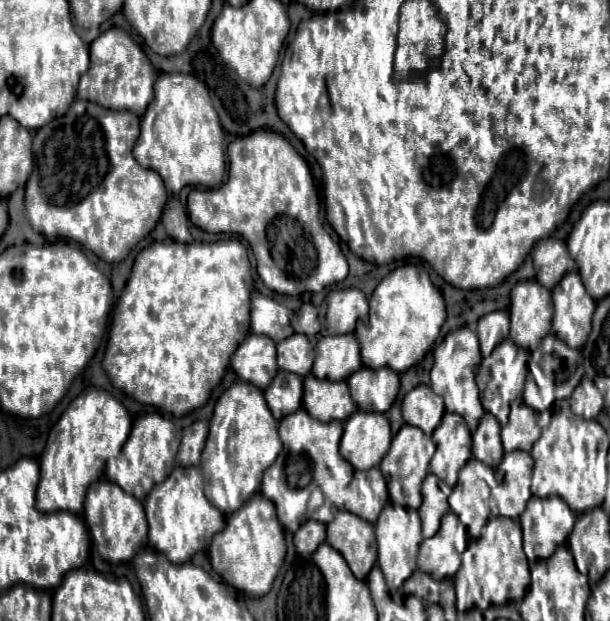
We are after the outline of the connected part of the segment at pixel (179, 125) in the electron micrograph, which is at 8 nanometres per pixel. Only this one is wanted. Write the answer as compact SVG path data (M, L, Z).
M179 72L161 74L154 85L153 104L142 117L140 130L133 156L141 166L157 170L169 192L179 194L187 184L201 184L207 188L221 184L225 174L225 134L204 82Z

